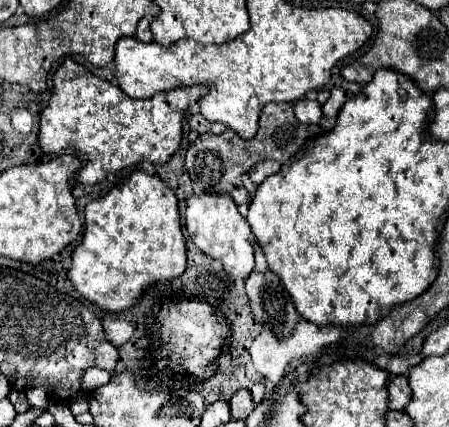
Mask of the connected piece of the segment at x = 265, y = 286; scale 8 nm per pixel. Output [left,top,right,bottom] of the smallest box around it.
[246,272,298,340]

